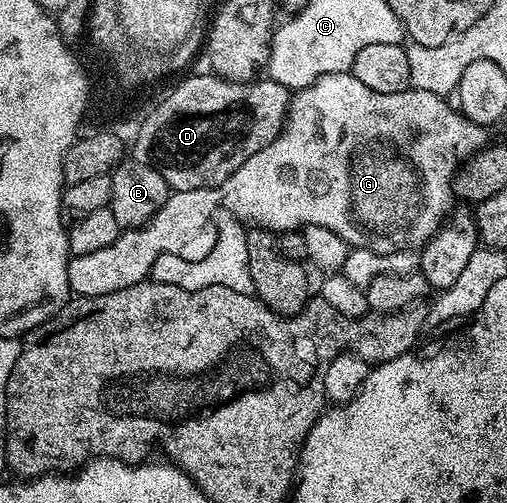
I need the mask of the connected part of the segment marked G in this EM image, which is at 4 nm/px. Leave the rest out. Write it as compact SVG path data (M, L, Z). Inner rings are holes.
M351 73L323 75L321 79L314 80L308 87L299 88L291 96L288 105L288 117L284 121L283 129L280 130L280 136L270 145L258 149L258 153L254 153L254 157L250 157L245 163L238 165L238 169L234 169L232 176L225 183L221 183L218 190L207 187L206 189L194 189L193 191L172 191L168 196L166 205L162 205L162 209L158 209L158 213L154 213L154 217L145 227L133 227L121 230L120 236L113 243L106 245L102 249L94 249L94 253L72 255L68 260L68 290L76 297L82 295L86 297L98 297L99 295L114 293L127 287L133 287L136 283L145 282L152 274L154 261L158 261L158 257L162 253L184 255L187 252L188 242L203 229L204 222L215 213L220 199L224 202L224 207L228 210L225 212L229 216L235 217L245 224L262 227L265 231L273 233L299 231L306 227L322 225L326 229L334 229L334 233L338 233L338 237L342 237L342 241L346 241L349 248L352 249L365 247L367 251L373 251L379 255L399 255L411 252L413 249L423 248L424 244L429 243L432 240L432 236L444 226L450 212L453 210L454 192L452 181L456 178L456 172L473 155L484 150L490 143L487 135L489 132L484 125L475 124L474 121L468 119L453 104L452 108L448 102L449 100L443 95L435 95L429 91L418 91L415 89L409 89L402 93L378 93L374 89L370 89L369 86L364 85L358 77Z

